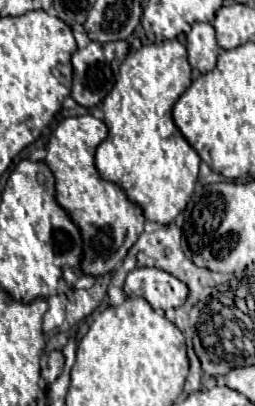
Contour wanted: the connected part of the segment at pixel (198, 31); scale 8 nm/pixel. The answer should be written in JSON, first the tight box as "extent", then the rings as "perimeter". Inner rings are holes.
{"extent":[186,23,218,73],"perimeter":[[[196,23],[186,37],[188,61],[200,73],[208,73],[214,69],[218,59],[218,43],[216,33],[210,23]]]}

